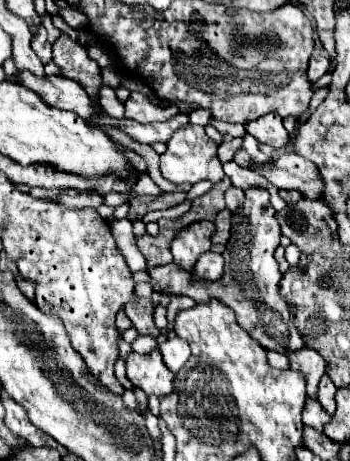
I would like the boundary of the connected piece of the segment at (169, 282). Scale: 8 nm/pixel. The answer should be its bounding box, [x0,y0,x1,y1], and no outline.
[148,189,304,353]

